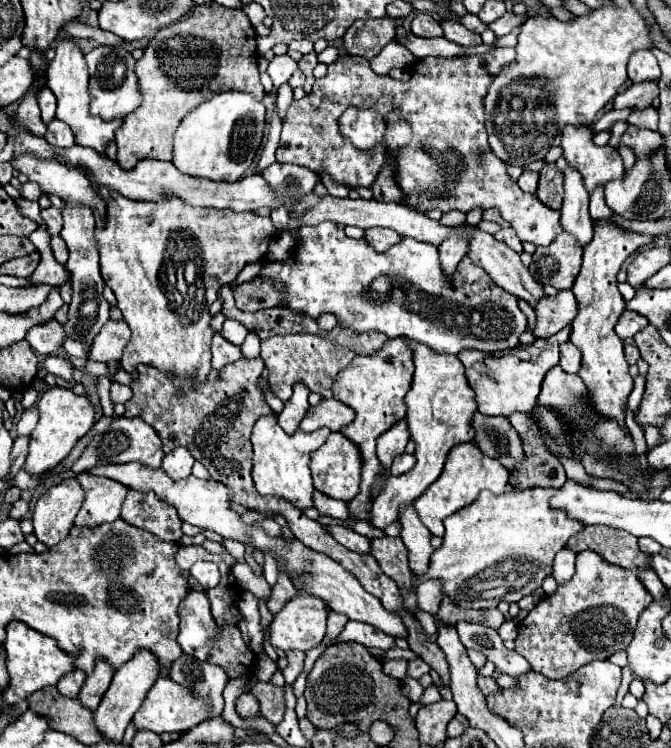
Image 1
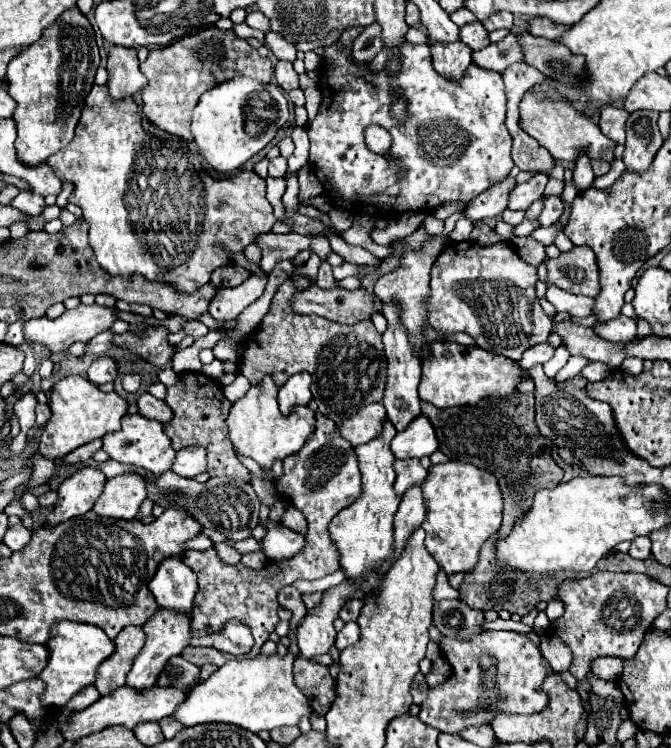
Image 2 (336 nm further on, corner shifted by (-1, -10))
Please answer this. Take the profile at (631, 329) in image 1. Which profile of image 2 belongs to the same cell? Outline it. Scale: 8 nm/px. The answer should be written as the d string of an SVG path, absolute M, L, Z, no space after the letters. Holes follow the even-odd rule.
M620 315L604 325L594 325L594 331L610 343L630 343L636 337L636 319Z

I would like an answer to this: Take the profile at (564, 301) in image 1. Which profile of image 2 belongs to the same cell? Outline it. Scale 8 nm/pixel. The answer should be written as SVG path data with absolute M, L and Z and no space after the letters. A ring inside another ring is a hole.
M544 281L548 285L546 291L546 299L556 307L558 313L568 313L570 317L588 317L592 307L594 307L594 299L590 297L578 297L578 295L570 295L554 285L550 285L548 281Z

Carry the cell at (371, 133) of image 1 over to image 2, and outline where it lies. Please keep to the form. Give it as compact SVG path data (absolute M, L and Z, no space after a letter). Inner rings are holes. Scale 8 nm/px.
M404 43L402 55L404 65L394 79L388 79L384 71L374 73L368 65L356 65L352 61L350 49L340 51L336 45L324 47L324 63L320 67L318 81L322 91L322 105L316 119L306 125L310 135L310 163L332 203L354 213L396 217L408 211L434 211L436 207L450 201L470 203L482 191L506 179L514 167L510 157L512 137L504 125L506 95L502 75L472 63L460 81L450 81L434 71L428 45ZM392 95L404 95L408 99L408 117L404 121L390 117ZM372 123L384 127L392 135L388 153L408 169L406 177L398 177L396 165L384 155L370 151L364 143L364 131Z

